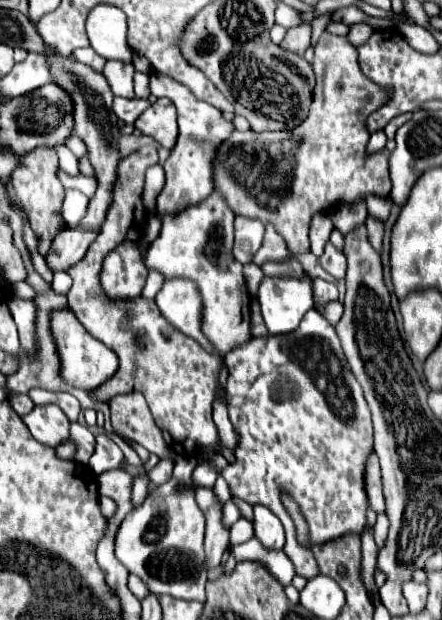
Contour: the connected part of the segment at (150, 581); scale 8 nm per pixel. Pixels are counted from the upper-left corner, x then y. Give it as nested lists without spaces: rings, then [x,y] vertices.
[[[178,455],[174,463],[174,471],[170,481],[164,485],[156,487],[154,493],[150,493],[144,503],[132,509],[132,513],[126,515],[122,521],[118,535],[116,535],[116,557],[118,561],[134,575],[138,575],[152,593],[156,595],[170,595],[176,599],[184,601],[206,601],[206,591],[204,585],[208,581],[208,563],[204,555],[204,515],[196,503],[194,497],[194,481],[192,481],[192,471],[198,465],[194,455]]]

